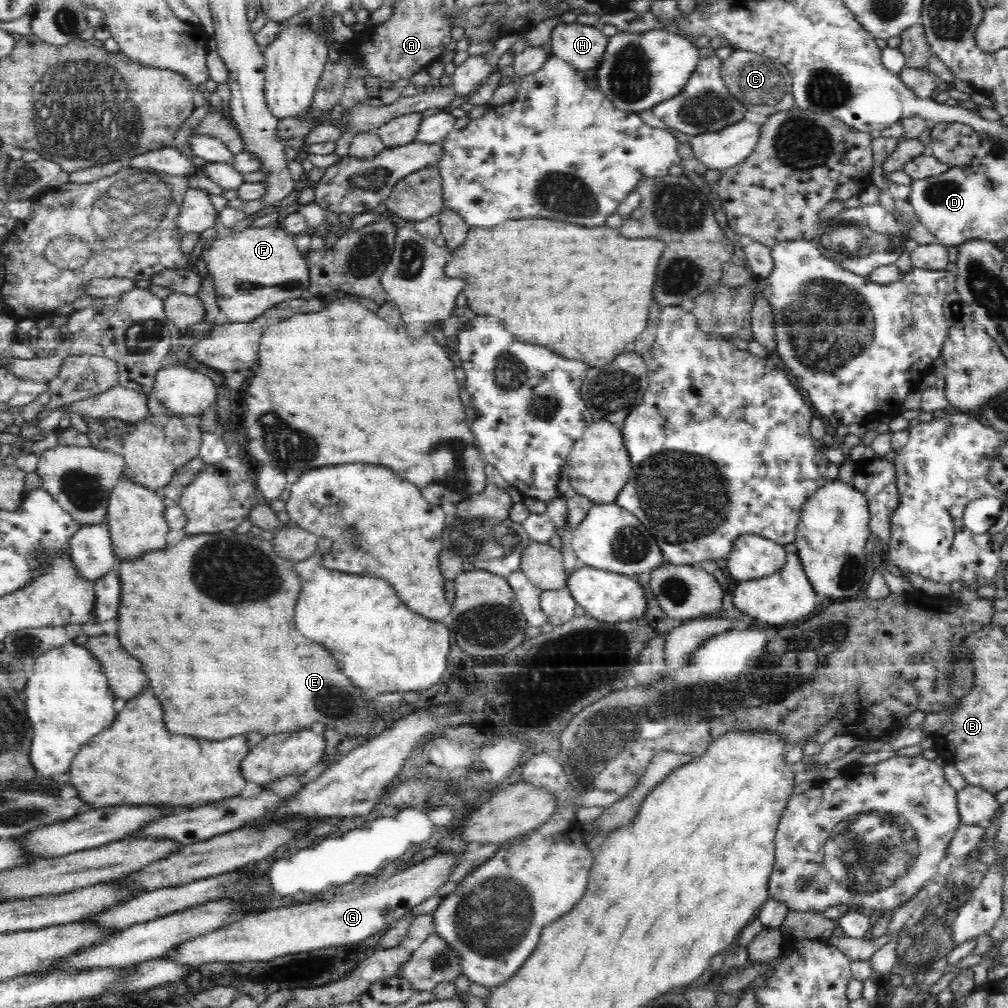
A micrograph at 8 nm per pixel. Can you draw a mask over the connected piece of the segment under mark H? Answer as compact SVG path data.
M558 23L551 33L551 55L569 62L575 69L587 71L601 64L607 47L608 37L601 31L600 25L581 23Z

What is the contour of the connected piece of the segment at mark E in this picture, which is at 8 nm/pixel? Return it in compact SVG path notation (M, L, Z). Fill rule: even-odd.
M234 529L184 536L171 548L141 554L136 560L118 560L115 570L122 582L120 602L124 602L118 608L118 630L124 630L122 644L142 662L144 674L154 676L150 684L156 698L162 698L162 706L166 706L166 728L172 734L214 740L260 730L272 737L270 734L310 728L314 722L332 726L342 734L362 734L372 728L376 714L364 708L366 698L360 688L354 688L340 674L326 648L298 632L294 614L302 583L293 562L280 558L272 541L238 534ZM156 580L158 596L142 596L150 594L152 586L156 592Z

